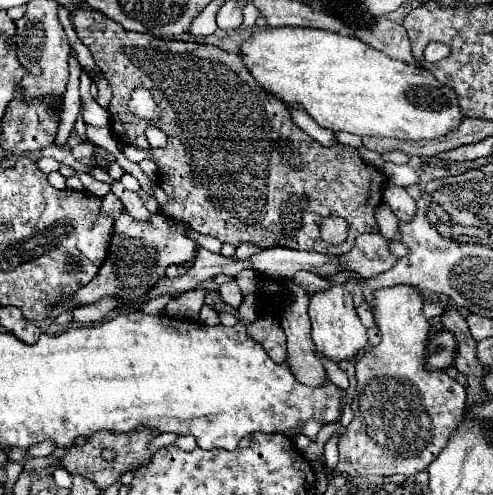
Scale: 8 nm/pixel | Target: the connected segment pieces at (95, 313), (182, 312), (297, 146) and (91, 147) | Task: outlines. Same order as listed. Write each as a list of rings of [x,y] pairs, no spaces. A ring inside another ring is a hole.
[[[99,302],[99,306],[79,306],[71,310],[75,322],[97,322],[105,318],[111,310],[115,310],[115,302]]]
[[[195,288],[191,292],[183,292],[165,306],[165,314],[173,318],[187,318],[187,320],[199,320],[199,310],[205,304],[205,296],[209,290]]]
[[[91,8],[73,12],[71,22],[79,40],[91,50],[97,66],[113,88],[109,104],[113,134],[121,142],[147,152],[159,168],[159,188],[169,196],[169,200],[159,208],[161,214],[187,222],[199,234],[207,234],[235,246],[241,242],[253,242],[265,248],[283,246],[293,250],[325,252],[331,256],[349,252],[359,234],[379,232],[373,210],[381,204],[381,188],[385,182],[381,170],[367,166],[361,158],[355,160],[355,148],[345,144],[325,148],[297,128],[287,104],[257,84],[239,54],[225,52],[211,44],[161,40],[151,34],[127,32],[123,26]],[[135,88],[145,88],[153,94],[161,108],[159,118],[143,120],[131,114],[127,104]],[[149,124],[157,124],[169,136],[169,144],[165,148],[155,150],[149,146],[145,140],[145,128]],[[327,216],[341,216],[349,226],[347,240],[339,246],[327,244],[321,238],[321,220]]]
[[[85,140],[85,142],[79,142],[79,144],[73,148],[73,156],[75,156],[77,160],[85,160],[85,158],[91,158],[97,148],[99,148],[97,144]]]

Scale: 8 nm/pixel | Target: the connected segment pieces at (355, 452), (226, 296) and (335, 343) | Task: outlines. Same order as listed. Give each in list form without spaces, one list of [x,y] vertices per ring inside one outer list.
[[[395,284],[389,288],[379,288],[373,292],[373,300],[369,302],[375,314],[375,322],[381,334],[381,342],[363,354],[355,362],[357,386],[353,394],[353,422],[347,426],[347,432],[339,438],[339,464],[337,470],[355,476],[413,476],[423,472],[443,450],[451,430],[455,430],[455,422],[463,416],[467,406],[467,392],[461,384],[457,384],[443,370],[427,370],[427,334],[431,332],[423,315],[423,297],[415,286]]]
[[[229,280],[229,282],[221,284],[219,286],[219,294],[221,294],[223,302],[229,304],[229,306],[233,306],[233,308],[239,308],[239,304],[243,300],[243,294],[241,294],[241,290],[239,290],[239,286],[237,286],[235,280]]]
[[[329,286],[327,290],[319,290],[311,294],[309,302],[309,318],[311,318],[311,338],[315,342],[317,352],[329,356],[333,362],[347,360],[357,354],[357,350],[367,346],[367,328],[361,324],[355,306],[353,296],[341,286]]]

